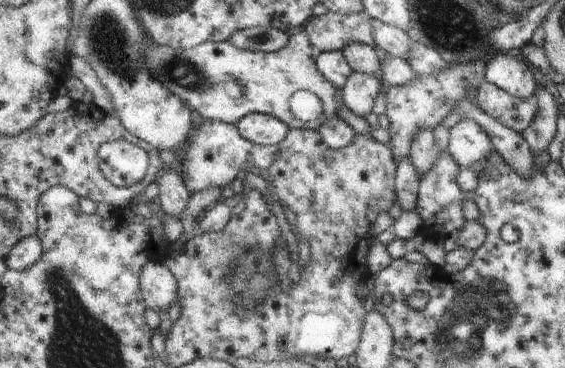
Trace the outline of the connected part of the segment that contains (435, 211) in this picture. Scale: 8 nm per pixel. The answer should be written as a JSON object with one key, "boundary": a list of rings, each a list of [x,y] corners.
{"boundary":[[[447,152],[441,153],[436,165],[420,180],[419,198],[414,210],[424,220],[421,233],[428,237],[444,240],[445,237],[458,233],[468,223],[464,207],[472,197],[472,193],[462,191],[456,183],[456,175],[462,170],[457,161]]]}

